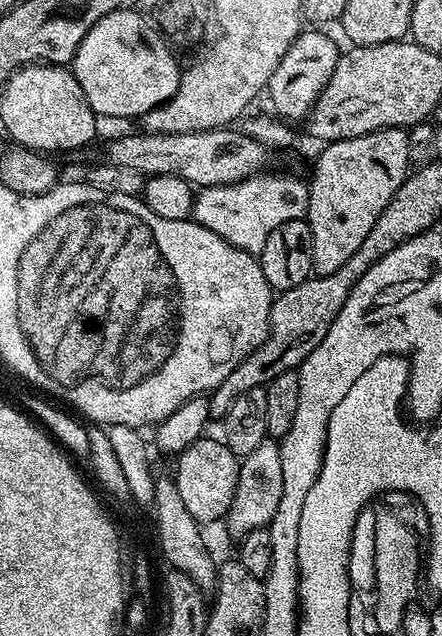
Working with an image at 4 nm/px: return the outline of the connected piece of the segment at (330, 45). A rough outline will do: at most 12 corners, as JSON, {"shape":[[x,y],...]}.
{"shape":[[302,30],[267,95],[278,117],[304,121],[337,65],[325,30]]}

